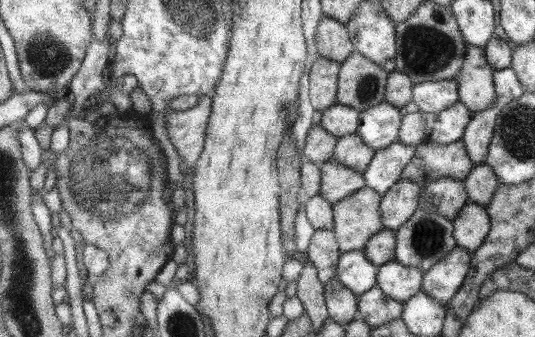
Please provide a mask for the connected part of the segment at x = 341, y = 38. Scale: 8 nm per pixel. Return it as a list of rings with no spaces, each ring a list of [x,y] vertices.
[[[326,16],[318,24],[315,32],[315,45],[318,56],[344,62],[355,52],[354,45],[349,37],[347,25],[336,22]]]

